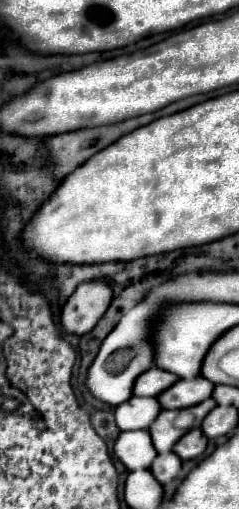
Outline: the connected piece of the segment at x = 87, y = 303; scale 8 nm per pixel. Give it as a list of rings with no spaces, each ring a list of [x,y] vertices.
[[[103,280],[81,282],[63,306],[61,324],[71,334],[87,334],[113,300],[113,290]]]

